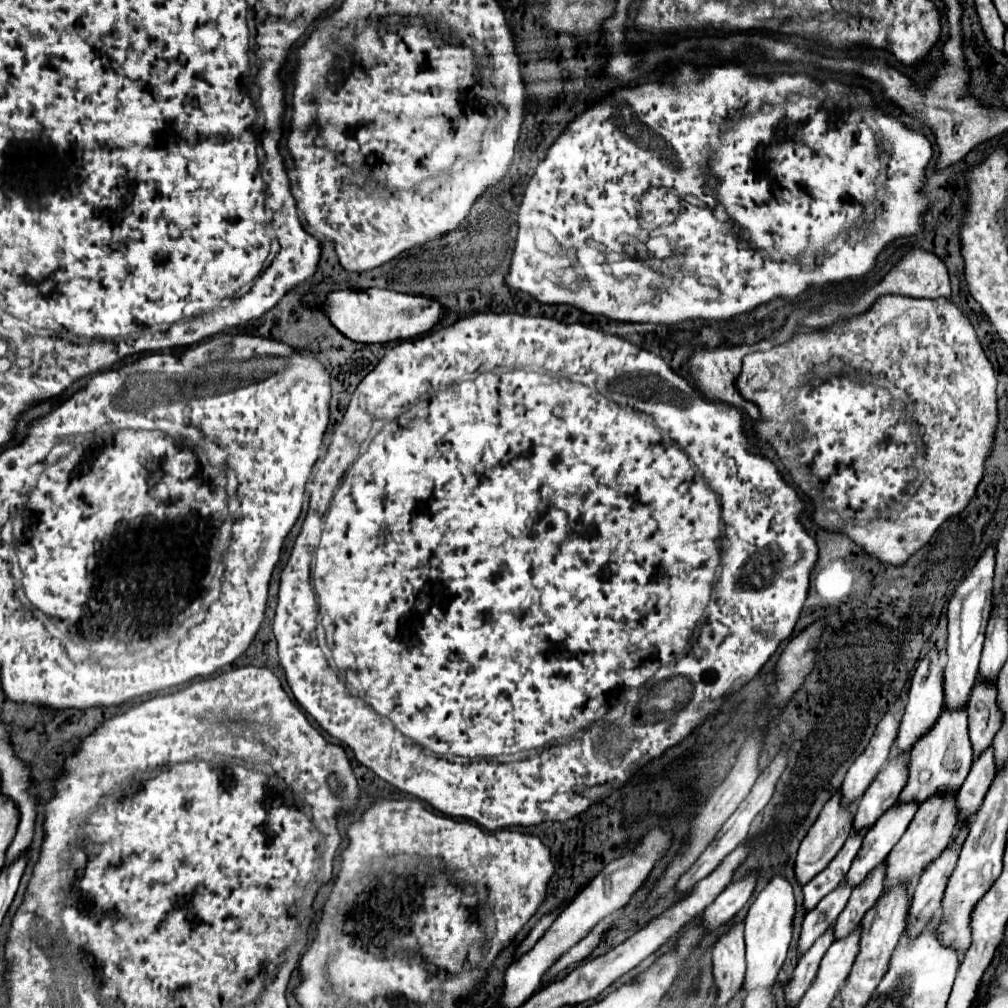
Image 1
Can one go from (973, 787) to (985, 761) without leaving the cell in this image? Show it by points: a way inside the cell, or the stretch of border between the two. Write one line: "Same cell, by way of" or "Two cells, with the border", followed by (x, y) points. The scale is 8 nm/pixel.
Same cell, by way of (977, 774)

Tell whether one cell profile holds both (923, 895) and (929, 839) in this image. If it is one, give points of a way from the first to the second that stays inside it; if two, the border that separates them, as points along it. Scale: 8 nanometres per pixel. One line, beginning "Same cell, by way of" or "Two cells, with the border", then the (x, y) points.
Two cells, with the border (912, 888), (917, 879), (922, 875), (923, 869), (935, 857), (938, 857), (939, 853), (942, 853), (943, 847), (946, 847), (947, 841), (949, 841)

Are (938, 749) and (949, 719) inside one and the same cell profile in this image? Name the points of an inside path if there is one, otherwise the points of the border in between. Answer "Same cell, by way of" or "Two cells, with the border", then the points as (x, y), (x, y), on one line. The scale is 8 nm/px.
Same cell, by way of (941, 734)

